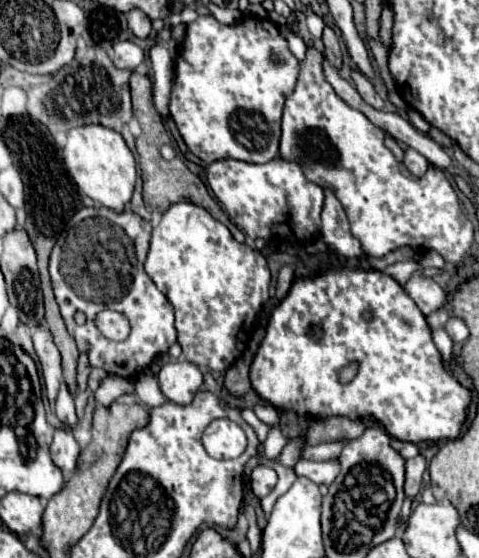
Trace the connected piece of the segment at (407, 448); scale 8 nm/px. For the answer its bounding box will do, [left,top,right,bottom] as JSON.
[391,438,419,460]

